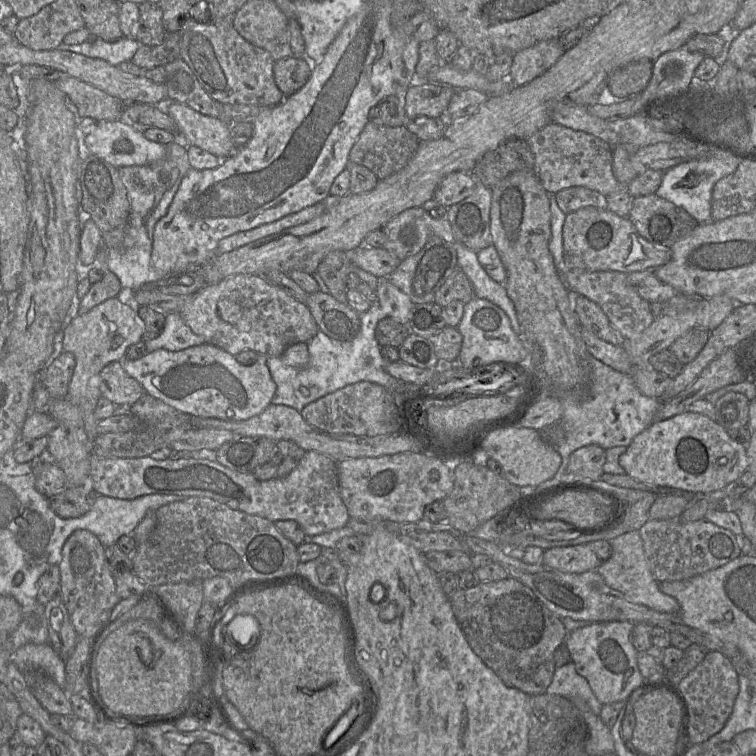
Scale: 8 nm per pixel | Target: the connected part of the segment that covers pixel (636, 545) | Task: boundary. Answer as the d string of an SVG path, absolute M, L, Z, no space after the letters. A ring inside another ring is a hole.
M639 531L626 532L609 542L612 549L611 556L606 561L602 561L596 569L605 583L610 588L621 592L628 601L634 604L641 604L658 612L678 613L679 603L675 598L660 591L659 583L650 571Z

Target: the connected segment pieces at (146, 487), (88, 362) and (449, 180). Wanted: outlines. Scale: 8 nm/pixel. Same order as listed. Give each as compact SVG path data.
M235 436L232 441L216 450L216 460L193 458L155 460L150 457L101 458L93 453L90 466L92 488L95 494L123 500L132 500L150 494L206 497L221 502L232 509L258 515L272 522L295 520L302 526L307 536L347 526L351 517L340 493L338 463L327 455L316 451L307 451L298 466L286 477L276 477L269 480L256 478L253 473L255 469L270 462L277 450L276 441L269 438Z
M122 291L117 297L98 304L87 313L78 314L63 330L60 351L72 353L76 360L67 399L81 410L85 430L93 442L98 423L94 410L101 398L99 373L107 364L123 360L127 348L143 339L144 328L136 308L129 302L128 292Z
M458 171L447 175L437 186L432 200L449 208L467 198L476 187L471 172Z

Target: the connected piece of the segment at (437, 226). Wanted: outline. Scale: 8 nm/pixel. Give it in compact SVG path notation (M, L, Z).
M422 207L407 209L381 228L386 240L382 248L401 261L418 254L433 235L453 243L454 234L446 218L434 219Z

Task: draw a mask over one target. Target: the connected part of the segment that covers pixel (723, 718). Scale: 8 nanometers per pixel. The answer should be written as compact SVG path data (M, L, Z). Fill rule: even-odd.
M708 651L704 659L676 686L688 708L688 741L700 744L725 726L739 692L739 679L730 660L718 651Z

